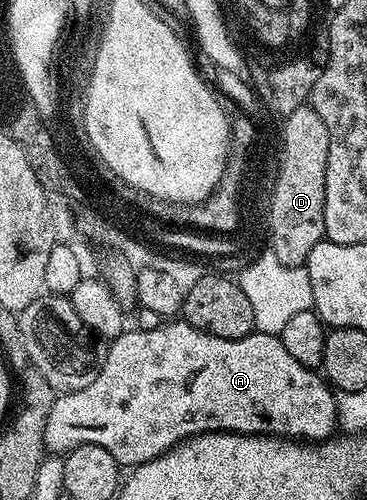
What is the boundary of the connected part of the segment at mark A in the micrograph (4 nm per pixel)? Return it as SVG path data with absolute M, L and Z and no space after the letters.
M182 318L168 319L157 330L124 330L123 333L115 340L110 341L107 357L102 357L98 365L93 382L85 386L85 390L77 390L60 395L56 399L53 410L49 412L49 422L45 422L45 438L43 447L48 453L59 452L66 454L71 449L81 446L82 444L92 444L101 446L113 454L113 458L120 466L138 466L149 462L153 458L162 456L170 448L177 447L178 444L185 440L191 439L192 436L202 436L205 432L237 432L240 436L278 436L280 438L290 438L296 442L322 442L330 440L337 432L337 413L335 410L336 393L330 384L316 369L306 368L285 350L285 346L279 340L278 336L270 336L264 332L253 331L245 338L230 340L229 338L217 338L213 334L205 334Z

